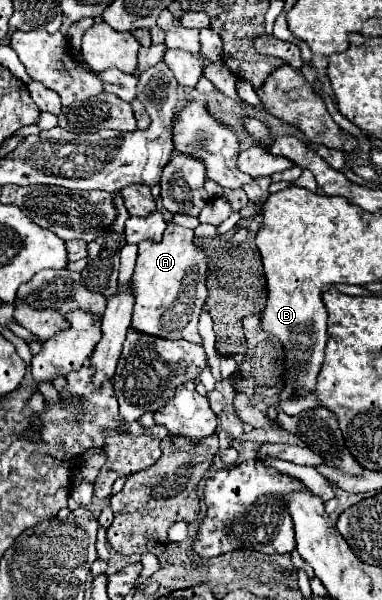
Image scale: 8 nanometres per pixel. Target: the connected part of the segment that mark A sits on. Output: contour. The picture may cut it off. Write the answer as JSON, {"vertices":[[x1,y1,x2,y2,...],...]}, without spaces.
{"vertices":[[170,223,160,241,140,241,136,269,132,275,136,305,130,327,156,337,202,343,196,325,208,297,206,279,208,255,202,247,194,243,194,231]]}

